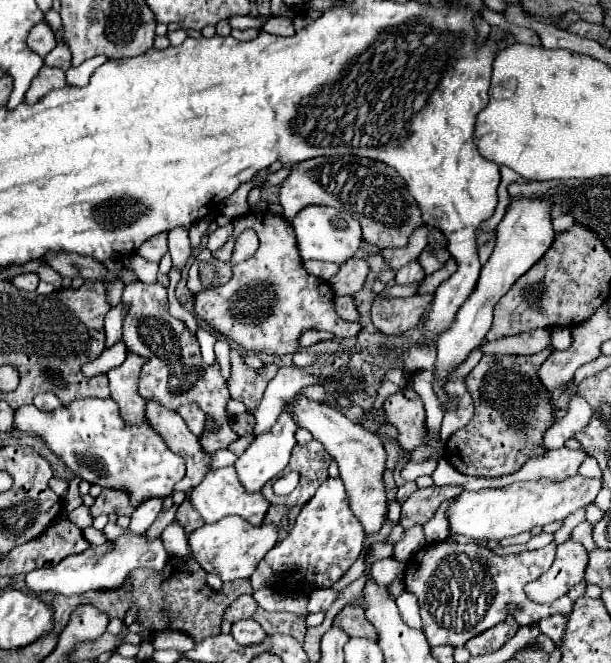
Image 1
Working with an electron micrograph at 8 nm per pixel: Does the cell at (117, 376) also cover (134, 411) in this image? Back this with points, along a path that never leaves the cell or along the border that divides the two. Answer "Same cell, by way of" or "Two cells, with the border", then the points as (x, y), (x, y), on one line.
Same cell, by way of (122, 394)

